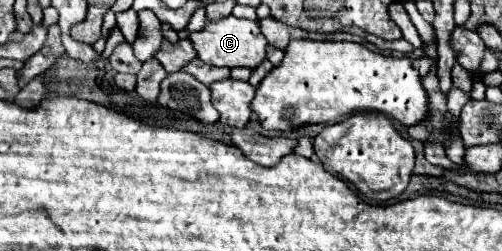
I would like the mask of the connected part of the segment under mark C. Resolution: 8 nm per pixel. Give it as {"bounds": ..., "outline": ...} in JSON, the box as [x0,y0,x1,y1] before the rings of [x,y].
{"bounds":[189,16,267,70],"outline":[[[227,16],[217,22],[207,22],[201,32],[191,34],[189,38],[197,50],[199,60],[203,60],[205,64],[227,68],[245,66],[253,70],[267,58],[267,38],[261,34],[259,22],[255,20],[241,20],[235,16]]]}

